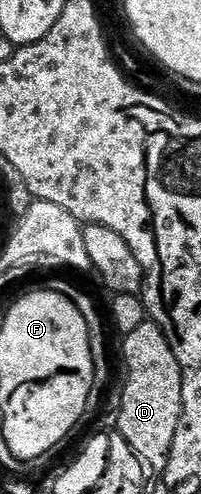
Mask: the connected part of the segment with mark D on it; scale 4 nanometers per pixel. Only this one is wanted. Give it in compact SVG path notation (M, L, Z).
M145 321L133 329L133 333L122 336L123 363L127 366L127 380L123 383L123 396L119 399L119 427L117 434L129 441L129 449L137 453L137 457L148 472L161 473L169 461L169 453L173 449L173 433L177 433L177 425L181 421L181 365L177 365L177 357L173 357L173 349L165 337L162 326L152 321Z

